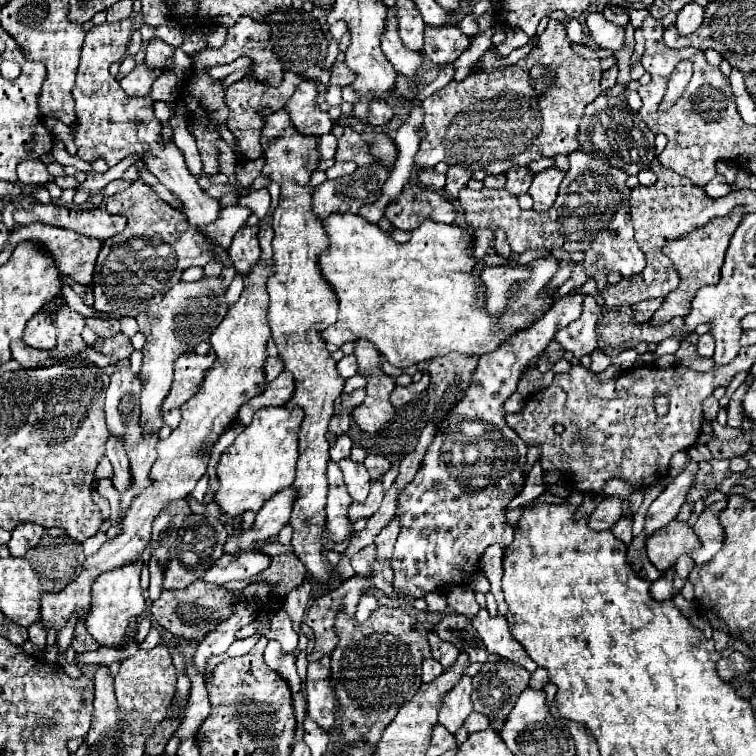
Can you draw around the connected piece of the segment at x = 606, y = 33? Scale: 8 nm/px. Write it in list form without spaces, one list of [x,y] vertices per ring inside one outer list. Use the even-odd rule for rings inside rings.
[[[594,11],[586,17],[586,25],[590,29],[592,39],[596,41],[596,45],[600,45],[600,49],[610,49],[612,53],[624,49],[624,35],[626,29],[608,21],[602,11]]]

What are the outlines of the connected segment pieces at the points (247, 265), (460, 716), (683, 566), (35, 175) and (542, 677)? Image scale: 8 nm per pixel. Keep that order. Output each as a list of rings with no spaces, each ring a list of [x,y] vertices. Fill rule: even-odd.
[[[244,225],[230,245],[230,259],[240,275],[248,275],[252,267],[260,261],[260,245],[258,245],[258,227]]]
[[[462,675],[460,683],[442,695],[438,723],[444,725],[450,733],[456,733],[456,729],[460,729],[464,719],[472,713],[470,693],[472,693],[472,681],[468,675]]]
[[[686,555],[686,557],[680,557],[674,565],[674,593],[678,593],[682,589],[682,585],[686,583],[690,571],[694,569],[694,561]]]
[[[26,159],[26,161],[18,163],[16,171],[18,171],[20,183],[24,183],[24,185],[42,185],[50,179],[46,163],[42,163],[40,159]]]
[[[538,667],[530,677],[530,687],[532,689],[542,689],[546,683],[548,683],[548,673],[546,673],[546,669]]]

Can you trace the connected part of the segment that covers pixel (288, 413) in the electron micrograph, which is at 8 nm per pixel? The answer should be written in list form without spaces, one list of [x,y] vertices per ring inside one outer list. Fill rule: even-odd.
[[[262,407],[254,413],[252,423],[222,453],[220,463],[216,465],[218,491],[214,493],[214,501],[226,515],[238,517],[244,511],[256,513],[264,501],[292,485],[296,475],[298,433],[302,419],[302,409],[298,407]]]

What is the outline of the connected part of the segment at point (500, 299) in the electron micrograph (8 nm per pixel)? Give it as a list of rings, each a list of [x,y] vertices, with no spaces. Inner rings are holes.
[[[510,263],[491,266],[480,275],[486,283],[486,311],[492,319],[500,321],[508,303],[508,291],[516,279],[528,279],[532,275],[528,267],[514,266]]]

